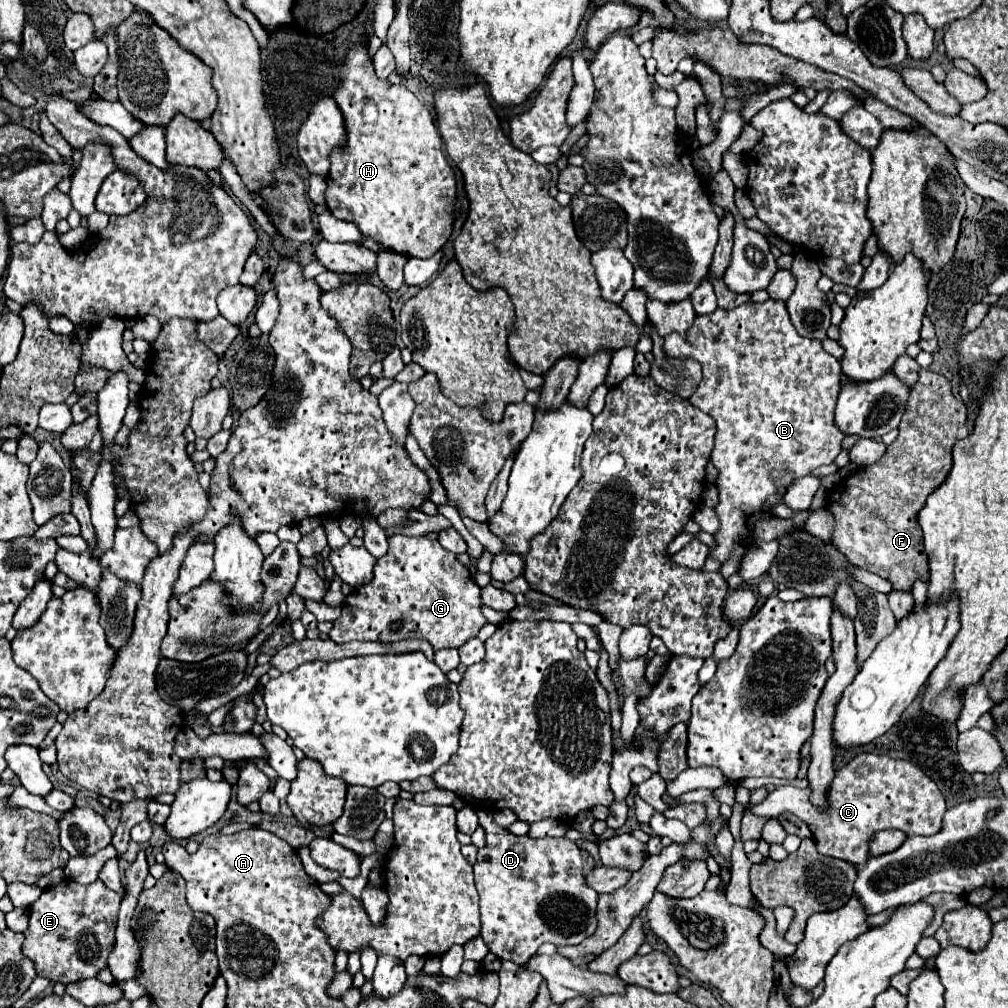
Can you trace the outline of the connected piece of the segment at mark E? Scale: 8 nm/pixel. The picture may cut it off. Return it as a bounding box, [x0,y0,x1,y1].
[22,879,120,985]

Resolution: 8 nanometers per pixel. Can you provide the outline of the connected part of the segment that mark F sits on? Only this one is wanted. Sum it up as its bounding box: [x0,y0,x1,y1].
[824,369,970,591]

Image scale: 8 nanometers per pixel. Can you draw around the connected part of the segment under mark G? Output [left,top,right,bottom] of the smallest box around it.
[328,535,486,649]

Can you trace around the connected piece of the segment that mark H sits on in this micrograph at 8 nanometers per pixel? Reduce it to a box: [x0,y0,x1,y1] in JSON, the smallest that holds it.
[326,45,456,257]

